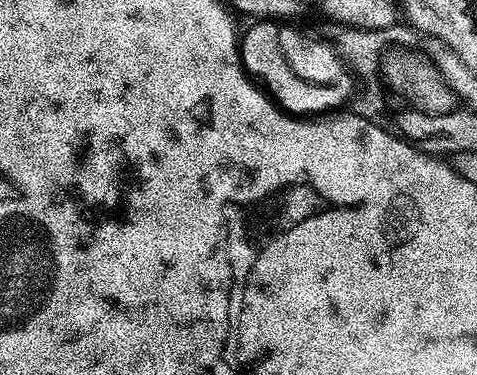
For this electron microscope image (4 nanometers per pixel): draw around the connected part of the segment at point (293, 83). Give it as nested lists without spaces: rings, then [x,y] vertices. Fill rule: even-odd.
[[[259,19],[250,25],[252,26],[240,36],[240,57],[243,67],[250,76],[262,83],[272,100],[284,112],[294,116],[321,115],[344,106],[341,104],[346,104],[350,100],[350,96],[345,94],[345,89],[341,87],[307,82],[295,75],[281,49],[280,26],[276,22]]]

